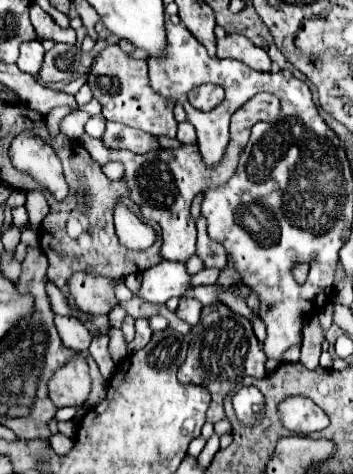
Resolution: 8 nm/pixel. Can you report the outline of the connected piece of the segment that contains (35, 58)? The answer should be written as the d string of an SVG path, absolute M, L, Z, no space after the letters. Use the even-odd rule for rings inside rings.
M26 41L20 45L20 57L16 61L16 65L20 67L20 71L30 73L30 75L38 75L40 67L42 67L42 59L44 59L44 47L40 41Z

